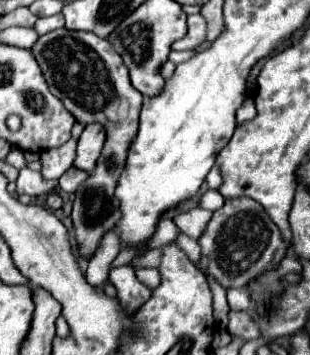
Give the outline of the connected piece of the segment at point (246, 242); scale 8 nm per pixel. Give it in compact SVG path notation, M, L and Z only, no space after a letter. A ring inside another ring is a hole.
M227 198L225 204L213 212L197 242L201 246L199 266L225 290L245 288L251 280L279 266L289 246L263 206L251 198Z

